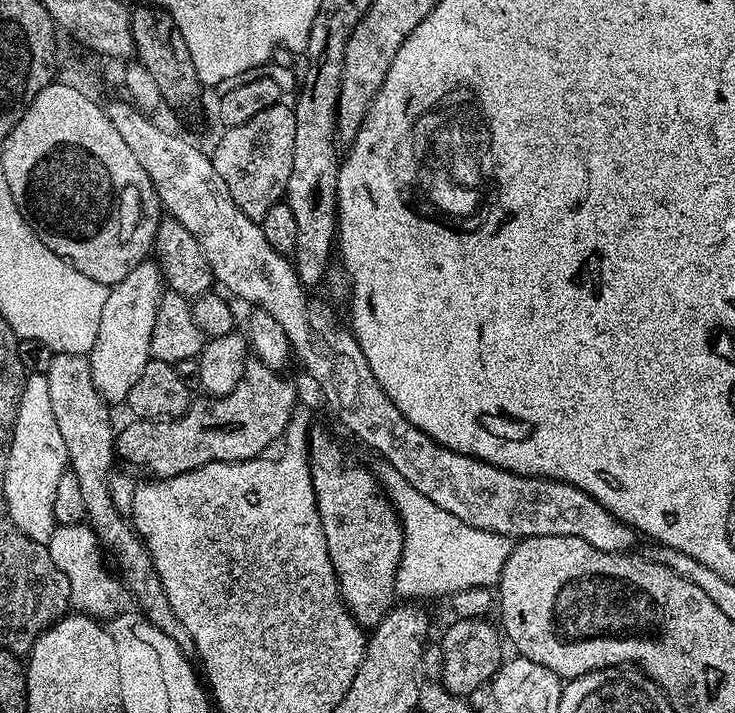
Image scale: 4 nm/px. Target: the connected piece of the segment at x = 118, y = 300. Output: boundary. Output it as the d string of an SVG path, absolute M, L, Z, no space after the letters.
M154 260L140 263L122 282L111 285L102 308L98 337L88 355L94 386L105 403L127 401L130 390L151 360L152 330L163 293L163 273Z

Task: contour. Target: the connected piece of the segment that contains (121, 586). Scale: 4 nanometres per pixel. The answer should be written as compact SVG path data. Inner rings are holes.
M87 523L78 524L57 524L56 529L52 531L52 537L47 545L50 558L62 574L70 582L70 604L77 613L85 616L94 616L103 621L111 620L112 617L127 613L130 608L130 593L119 575L111 576L106 569L100 565L100 560L96 557L96 551L101 551L101 543L96 539L96 532Z

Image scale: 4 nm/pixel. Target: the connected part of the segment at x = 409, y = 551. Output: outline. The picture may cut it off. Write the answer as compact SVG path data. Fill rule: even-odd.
M381 463L378 468L378 479L380 481L380 487L384 489L385 496L391 500L393 506L396 508L396 512L400 515L400 524L404 528L404 545L402 546L402 554L400 555L400 561L398 562L398 570L396 571L396 591L401 597L404 598L420 598L416 596L445 596L445 598L451 597L453 593L470 590L471 587L489 588L499 585L500 575L502 570L506 566L506 560L510 558L514 544L509 537L502 534L494 534L490 530L478 530L474 526L470 526L466 522L462 522L462 518L454 518L454 514L448 513L446 510L442 510L442 506L434 506L434 502L430 502L430 498L426 498L426 494L420 494L414 486L410 486L410 482L406 480L398 472L394 470L394 466L388 463Z

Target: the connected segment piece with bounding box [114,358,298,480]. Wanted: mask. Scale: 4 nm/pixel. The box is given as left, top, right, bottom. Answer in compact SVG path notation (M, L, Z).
M249 359L244 368L242 378L228 396L214 396L193 399L183 416L175 419L129 419L124 429L117 431L114 436L114 456L117 461L125 460L136 468L145 468L155 479L165 480L178 474L186 474L195 468L207 464L218 464L234 460L255 460L276 439L288 431L288 424L292 420L292 413L298 407L296 388L277 369L263 364L261 360Z

